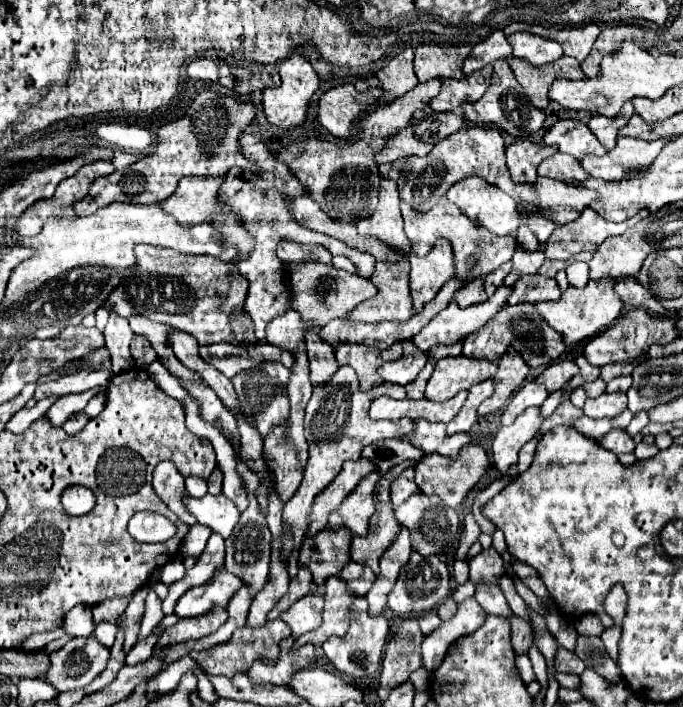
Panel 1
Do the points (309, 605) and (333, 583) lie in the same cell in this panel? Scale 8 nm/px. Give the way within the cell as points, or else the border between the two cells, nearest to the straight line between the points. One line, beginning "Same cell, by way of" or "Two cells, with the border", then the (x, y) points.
Two cells, with the border (295, 639), (312, 630), (316, 630), (316, 628), (322, 625), (324, 607), (323, 588)

